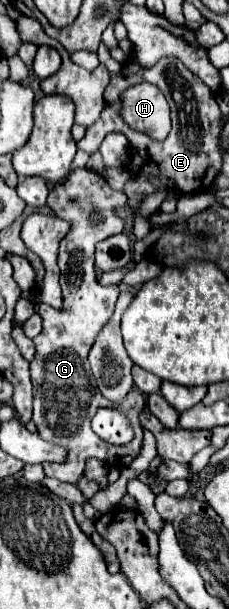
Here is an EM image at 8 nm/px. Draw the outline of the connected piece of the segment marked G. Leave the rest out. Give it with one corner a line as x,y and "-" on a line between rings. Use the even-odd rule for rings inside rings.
77,169
77,171
71,171
67,179
63,179
61,183
57,183
49,197
47,197
47,207
53,209
53,213
63,219
67,219
71,223
71,233
67,233
67,237
61,241
61,247
59,247
59,267
61,267
61,289
63,289
63,309
53,309
49,305
37,305
35,311
43,317
43,331
33,339
35,341
35,347
37,347
37,353
35,353
35,359
31,361
31,381
33,381
33,421
37,425
37,433
39,437
43,437
45,441
55,441
55,445
63,445
63,449
67,449
67,461
63,461
63,465
55,465
55,463
47,463
43,465
45,469
45,475
47,477
55,477
59,481
65,481
65,483
77,483
77,479
83,475
83,469
85,469
85,461
91,459
91,457
97,457
99,461
103,463
109,463
109,465
115,465
115,467
125,467
137,453
139,453
139,447
141,447
141,441
143,441
143,429
141,425
137,423
137,419
131,423
133,429
135,429
135,437
131,443
127,445
109,445
105,441
101,441
93,429
91,429
91,419
93,415
97,413
99,407
111,407
111,401
103,399
97,385
95,385
95,379
93,379
93,373
89,369
89,361
87,361
87,353
99,333
99,329
103,329
103,325
111,319
111,313
113,313
113,307
115,307
115,301
117,301
117,295
119,295
119,287
101,287
95,279
95,261
93,261
93,255
95,255
95,247
97,243
101,243
103,239
111,237
111,235
117,235
117,233
123,233
123,219
117,215
117,209
123,209
127,205
127,197
125,193
119,193
119,191
113,191
107,181
93,173
93,171
87,171
87,169
-
97,215
99,221
93,221
91,217

